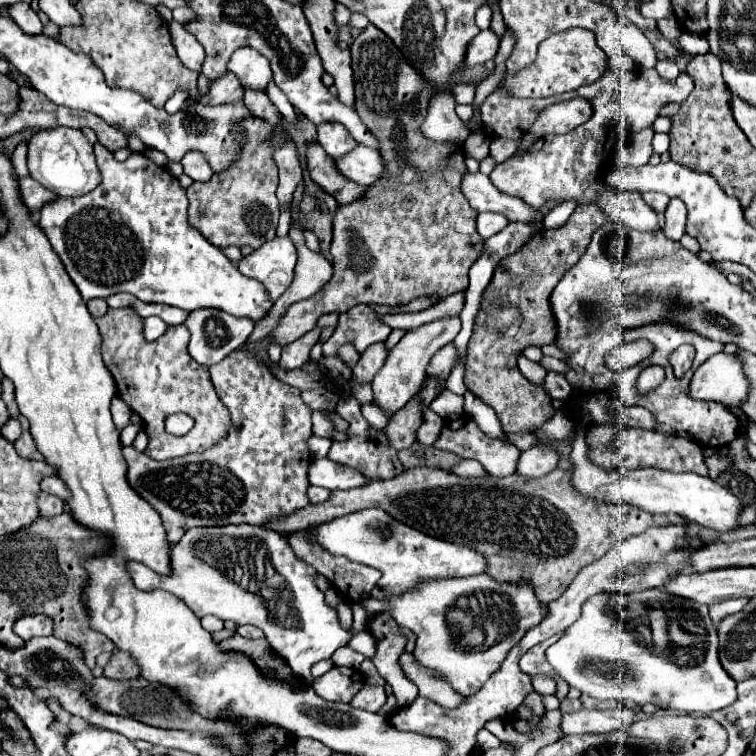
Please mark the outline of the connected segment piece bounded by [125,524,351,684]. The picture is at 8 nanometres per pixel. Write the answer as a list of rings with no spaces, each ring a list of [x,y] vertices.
[[[229,524],[229,526],[211,526],[211,528],[189,528],[183,538],[171,546],[171,572],[167,576],[157,574],[149,566],[141,562],[127,562],[127,572],[135,584],[135,588],[143,592],[151,592],[155,588],[167,590],[183,600],[199,618],[205,614],[213,614],[217,618],[233,620],[235,624],[253,624],[265,632],[271,648],[283,656],[283,660],[291,666],[291,670],[301,676],[307,684],[313,682],[309,668],[325,658],[331,658],[333,652],[345,646],[351,638],[349,630],[343,630],[337,622],[335,608],[325,604],[323,592],[317,588],[319,572],[297,558],[293,548],[287,542],[287,536],[281,536],[275,530],[267,530],[265,526],[251,524]]]

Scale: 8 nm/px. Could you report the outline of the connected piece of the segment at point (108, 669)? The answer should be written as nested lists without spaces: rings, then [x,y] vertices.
[[[117,650],[117,652],[113,652],[113,658],[105,666],[103,674],[113,680],[131,680],[131,678],[137,678],[139,672],[141,670],[129,652]]]

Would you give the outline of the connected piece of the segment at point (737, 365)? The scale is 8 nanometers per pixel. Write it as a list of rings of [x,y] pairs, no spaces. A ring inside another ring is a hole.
[[[719,352],[705,360],[693,374],[691,396],[699,400],[715,400],[725,406],[741,408],[749,398],[749,378],[743,372],[739,354]]]

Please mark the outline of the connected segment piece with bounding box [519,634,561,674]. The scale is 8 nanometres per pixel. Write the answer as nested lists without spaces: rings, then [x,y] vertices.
[[[557,634],[557,636],[553,636],[553,638],[549,638],[549,640],[545,640],[545,642],[541,642],[541,644],[537,644],[537,646],[533,646],[523,658],[521,658],[521,670],[525,672],[525,674],[551,674],[553,672],[553,668],[551,668],[551,664],[545,660],[545,648],[549,648],[555,640],[559,640],[559,636],[561,634]]]

